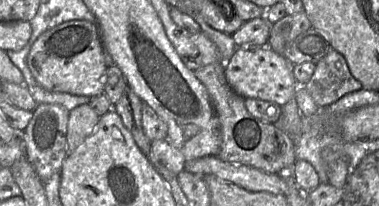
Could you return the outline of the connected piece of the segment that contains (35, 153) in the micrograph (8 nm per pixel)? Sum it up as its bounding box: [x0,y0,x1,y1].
[20,103,69,183]

